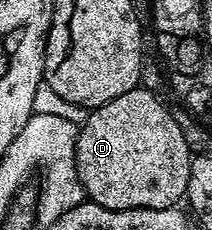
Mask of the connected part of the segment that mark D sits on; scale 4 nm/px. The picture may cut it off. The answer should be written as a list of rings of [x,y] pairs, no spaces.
[[[144,88],[131,89],[126,91],[126,95],[118,95],[118,99],[110,99],[110,103],[102,103],[97,109],[91,110],[84,124],[79,126],[76,135],[76,170],[78,171],[78,179],[84,188],[84,196],[89,202],[100,204],[102,207],[110,209],[166,209],[175,206],[177,204],[176,200],[179,197],[181,200],[188,192],[190,163],[194,154],[190,151],[190,147],[186,147],[186,135],[182,135],[182,127],[178,127],[178,123],[172,114],[172,109],[169,106],[164,106],[150,90]]]

